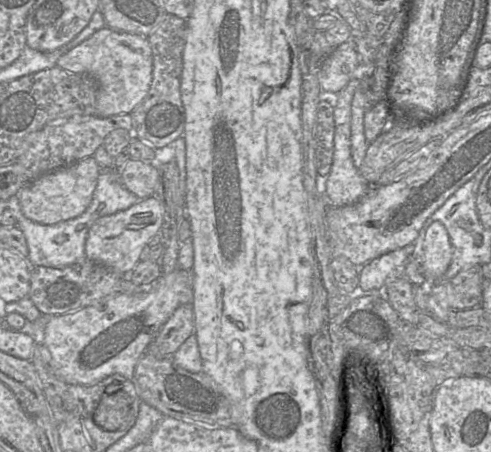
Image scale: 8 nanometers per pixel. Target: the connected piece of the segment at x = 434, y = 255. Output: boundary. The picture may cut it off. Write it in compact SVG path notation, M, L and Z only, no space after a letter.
M433 222L423 242L423 264L428 280L440 280L447 271L453 255L450 237L445 226Z

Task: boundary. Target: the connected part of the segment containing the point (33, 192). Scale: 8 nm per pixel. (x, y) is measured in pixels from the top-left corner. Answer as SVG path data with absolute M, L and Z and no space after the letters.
M92 156L41 175L17 194L23 214L28 219L45 225L54 225L80 216L92 201L102 171Z

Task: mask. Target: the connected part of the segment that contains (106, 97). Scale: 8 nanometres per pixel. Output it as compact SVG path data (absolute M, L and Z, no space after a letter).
M108 26L62 55L57 67L69 73L88 74L98 83L96 115L110 117L131 114L147 96L153 71L152 50L148 37L113 30Z

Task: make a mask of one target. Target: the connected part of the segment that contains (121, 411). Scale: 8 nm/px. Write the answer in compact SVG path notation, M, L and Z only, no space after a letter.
M122 389L104 394L93 414L94 422L107 431L119 430L125 425L131 409L131 397Z

